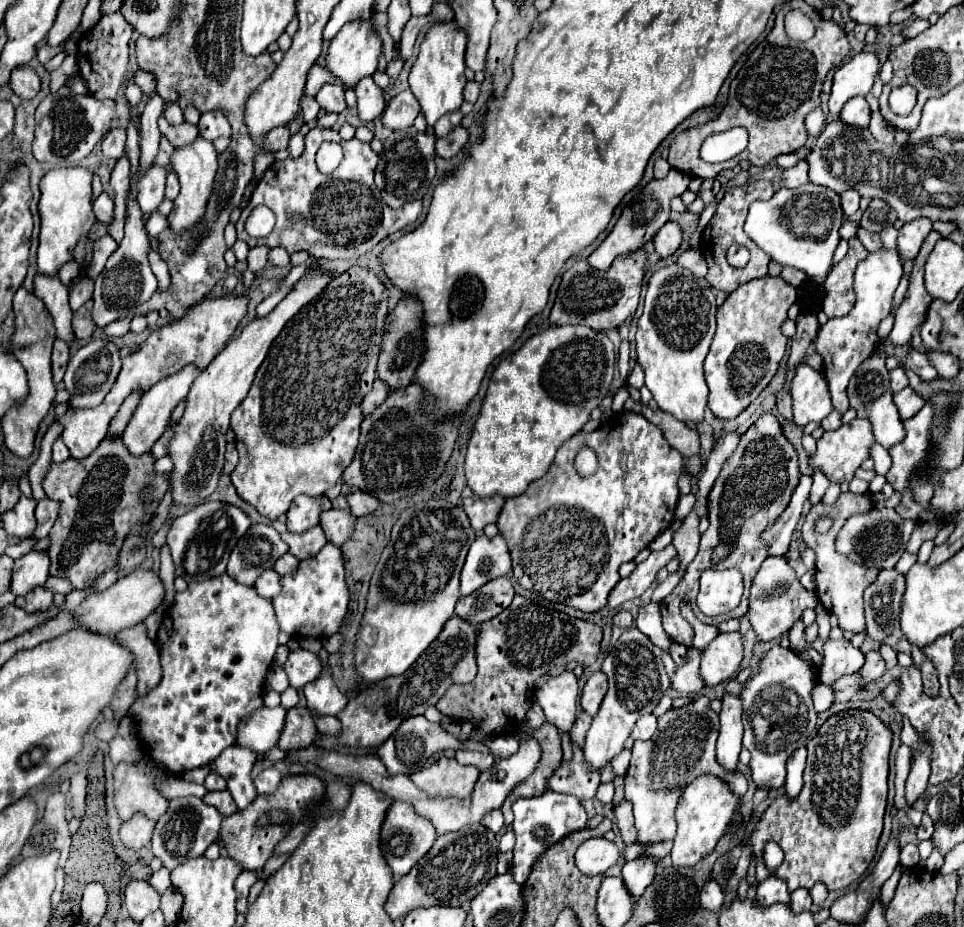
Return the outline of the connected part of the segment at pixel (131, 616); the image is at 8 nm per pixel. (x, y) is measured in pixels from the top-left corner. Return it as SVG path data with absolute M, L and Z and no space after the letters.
M137 569L131 575L119 579L109 589L87 595L83 599L83 603L79 607L75 607L71 613L73 613L75 621L79 623L79 627L93 631L97 635L115 635L123 629L135 627L137 623L145 621L155 611L155 607L161 603L163 595L165 595L165 589L163 589L159 575L153 571Z

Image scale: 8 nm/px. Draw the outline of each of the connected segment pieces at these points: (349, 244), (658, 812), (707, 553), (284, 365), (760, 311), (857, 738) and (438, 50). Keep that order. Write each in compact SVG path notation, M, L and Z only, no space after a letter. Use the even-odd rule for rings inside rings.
M323 127L311 129L305 135L303 153L297 159L287 157L283 161L275 161L267 169L263 179L257 183L247 209L243 209L241 219L237 221L237 239L245 241L249 247L255 247L255 245L281 247L281 235L293 229L299 233L301 243L285 245L289 253L307 251L315 259L351 259L351 257L363 255L373 245L377 245L381 239L411 225L419 217L421 207L423 207L421 201L415 199L411 203L405 203L405 207L401 209L391 209L383 201L379 189L373 183L377 161L379 157L371 149L369 143L363 143L355 137L351 141L341 141L335 129L323 129ZM325 141L335 141L343 147L343 161L331 175L323 175L315 163L315 155L321 143ZM259 203L267 205L277 215L275 229L265 239L253 239L245 233L245 219L249 211L255 209ZM293 211L301 211L305 215L305 221L291 223L287 215Z
M699 697L683 707L677 709L669 709L663 717L657 719L659 723L659 731L647 739L647 741L635 741L633 747L633 757L631 757L631 765L629 771L625 775L625 797L633 803L633 813L635 813L635 827L637 827L637 841L643 845L651 845L651 843L659 843L659 841L667 841L675 837L675 805L679 799L673 799L669 791L683 791L687 787L687 783L691 783L693 779L697 779L699 775L715 775L719 779L723 779L731 793L735 793L737 797L743 797L747 791L747 779L735 771L723 771L723 767L719 767L717 759L715 759L715 741L719 735L719 715L711 711L709 707L709 699L707 697Z
M763 415L745 435L741 435L739 447L735 449L735 453L723 465L721 473L719 473L719 477L717 477L717 481L715 481L715 485L713 485L713 489L707 497L709 529L701 535L699 553L693 559L693 563L689 565L681 583L671 591L671 595L667 595L661 601L665 605L665 607L661 607L663 629L675 643L691 647L693 631L691 631L691 623L681 617L681 601L689 601L691 605L695 605L693 597L697 593L699 573L703 569L711 569L709 559L711 559L713 547L719 545L719 543L725 543L725 545L731 547L731 555L727 557L727 567L735 567L743 573L745 593L743 593L741 603L735 611L731 611L723 617L701 617L701 615L697 615L697 619L701 619L705 623L719 625L721 621L743 617L747 613L747 595L749 595L751 581L753 581L755 573L759 571L761 563L767 559L767 549L761 545L759 535L773 519L777 519L783 513L783 509L787 507L787 503L789 503L789 499L791 499L791 495L797 487L797 483L799 483L797 453L795 453L793 445L785 439L785 435L781 431L781 425L777 423L777 417Z
M351 267L347 273L329 281L315 299L287 321L273 341L263 365L257 369L249 395L231 415L231 429L239 451L239 465L231 473L231 481L239 497L253 505L263 517L277 519L281 513L287 513L297 495L323 495L323 491L339 481L343 469L351 463L363 421L359 403L375 381L375 363L385 319L387 289L379 283L375 273Z
M763 277L751 283L745 283L733 291L725 303L717 309L717 333L713 337L709 355L705 359L705 379L709 387L709 409L719 419L735 419L741 411L749 407L751 401L769 385L771 377L779 369L779 363L785 355L787 337L781 333L781 323L787 319L787 309L795 303L797 293L789 283L783 283L781 277Z
M843 711L829 717L821 725L817 735L807 743L809 757L805 767L805 785L797 801L789 801L785 795L775 799L763 813L761 821L757 823L751 835L751 851L757 857L757 881L763 881L771 875L771 871L763 861L763 849L765 843L769 841L775 841L785 853L783 863L777 867L775 875L787 881L789 891L795 891L797 887L811 889L819 881L825 883L829 891L839 891L857 881L873 861L883 831L883 815L887 805L889 749L891 749L891 731L873 713Z
M455 21L433 23L425 35L425 41L421 43L419 55L409 73L409 85L413 95L419 99L421 111L425 113L429 125L435 125L435 121L441 115L459 109L463 103L463 87L467 83L465 47L467 47L467 31L463 27L457 27Z

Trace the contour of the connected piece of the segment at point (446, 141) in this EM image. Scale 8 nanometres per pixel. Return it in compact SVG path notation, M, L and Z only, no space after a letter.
M455 127L447 137L439 137L435 143L435 151L443 159L451 159L463 151L469 141L469 131L463 127Z

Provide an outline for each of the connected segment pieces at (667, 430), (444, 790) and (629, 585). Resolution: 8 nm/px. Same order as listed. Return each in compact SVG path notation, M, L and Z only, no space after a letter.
M627 399L625 401L625 411L645 411L645 419L655 423L657 427L661 427L663 435L667 437L667 441L679 451L683 453L685 457L689 455L695 455L699 453L699 433L695 429L689 429L685 423L681 423L679 419L671 417L669 413L657 409L657 411L651 411L649 405L643 405L643 403L637 403L635 399Z
M439 757L433 763L425 765L417 773L411 773L411 781L425 789L429 795L439 797L467 797L473 791L473 785L479 777L475 767L459 765L455 759Z
M671 545L667 549L663 549L663 551L651 553L643 563L639 563L635 567L635 571L627 579L621 579L617 583L617 587L611 591L611 599L609 599L607 607L617 609L617 607L625 605L629 601L641 597L651 587L651 583L655 581L659 569L663 565L667 565L673 557L675 557L675 549Z

